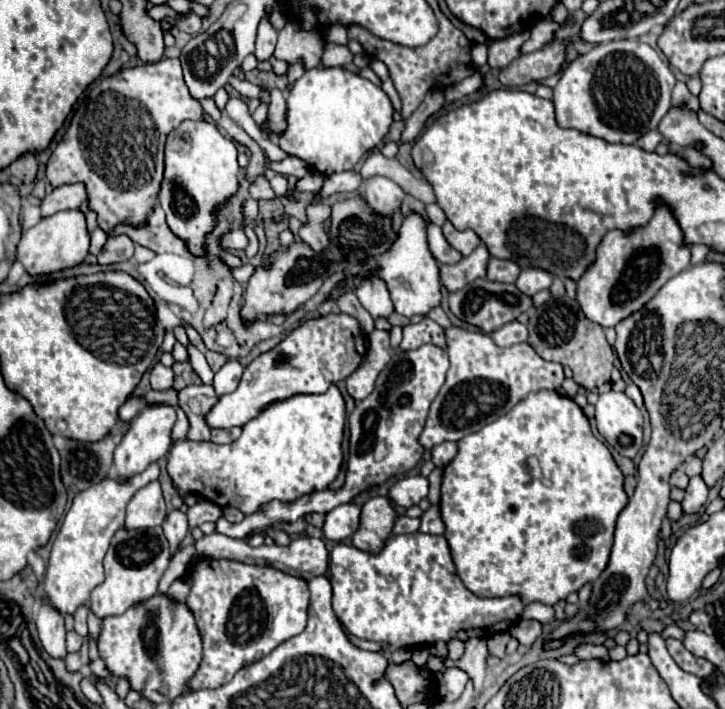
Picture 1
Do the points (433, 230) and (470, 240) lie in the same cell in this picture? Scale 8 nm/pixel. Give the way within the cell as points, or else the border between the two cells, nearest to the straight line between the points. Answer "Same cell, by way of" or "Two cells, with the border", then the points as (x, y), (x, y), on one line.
Two cells, with the border (442, 228), (446, 241), (448, 241), (448, 243), (450, 243), (450, 245), (452, 245), (454, 249), (457, 249), (463, 256)

